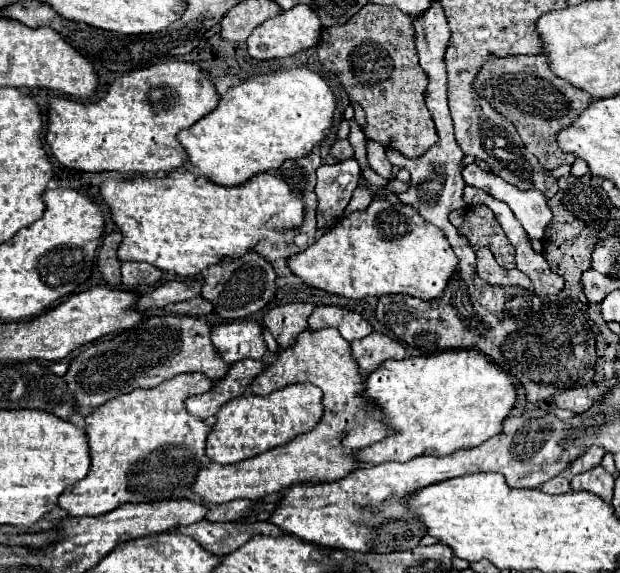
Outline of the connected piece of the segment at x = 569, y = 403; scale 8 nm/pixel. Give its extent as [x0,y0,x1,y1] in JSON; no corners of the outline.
[554,388,592,412]

